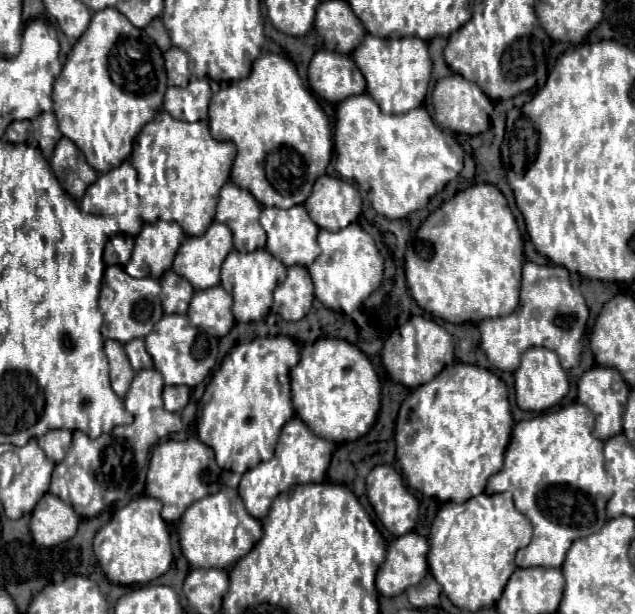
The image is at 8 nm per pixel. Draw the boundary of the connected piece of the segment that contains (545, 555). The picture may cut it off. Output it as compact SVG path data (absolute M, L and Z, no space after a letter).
M570 404L560 410L540 414L532 420L522 420L514 426L504 466L500 472L490 476L486 484L486 494L498 494L506 490L512 492L516 508L532 522L534 528L532 542L516 554L516 564L520 568L532 566L560 568L570 544L576 538L584 538L598 532L606 522L604 508L614 492L614 484L606 476L606 458L604 458L606 441L594 438L592 428L594 428L594 414L584 404Z

